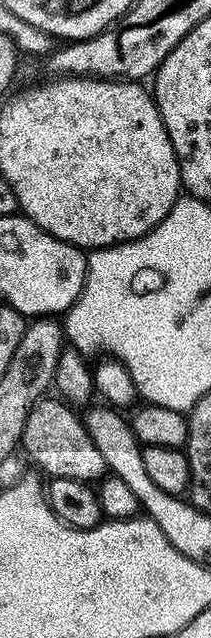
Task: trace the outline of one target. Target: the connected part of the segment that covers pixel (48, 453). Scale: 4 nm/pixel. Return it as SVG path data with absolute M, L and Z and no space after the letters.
M48 400L37 401L26 419L22 449L27 460L33 466L36 464L41 469L39 470L41 474L48 473L49 478L61 477L89 483L99 482L109 472L109 467L106 459L102 459L98 447L94 447L77 410L63 400Z

